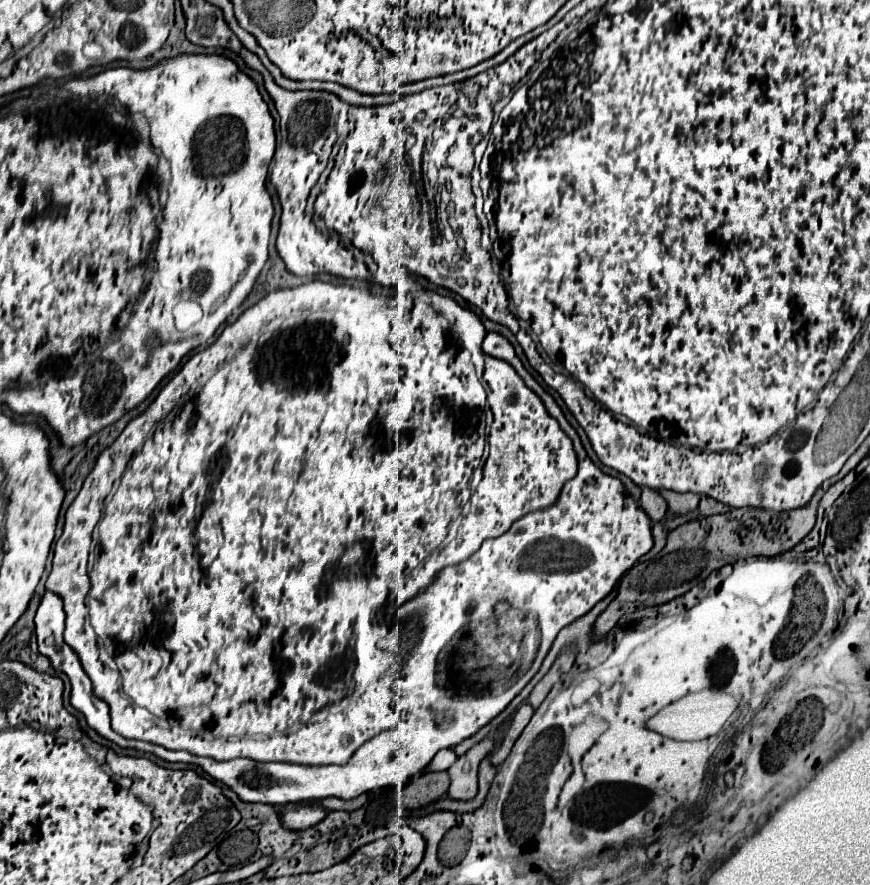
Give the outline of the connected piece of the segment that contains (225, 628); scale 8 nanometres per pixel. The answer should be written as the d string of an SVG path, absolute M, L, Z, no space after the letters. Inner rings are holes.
M404 274L404 276L402 276L402 282L400 282L400 288L382 288L382 286L376 286L376 290L374 290L374 292L372 292L372 290L368 290L368 288L354 288L354 286L332 286L332 284L326 284L326 282L324 282L324 281L321 281L321 280L319 280L319 279L316 279L316 280L314 280L314 281L312 281L312 282L308 282L308 284L302 284L302 286L297 286L297 287L294 287L294 288L286 288L286 290L274 290L274 292L270 292L270 294L268 294L268 296L264 296L264 298L262 298L262 300L260 300L260 302L258 302L258 304L254 304L254 306L252 306L252 308L248 308L248 310L246 310L246 312L244 312L244 314L242 314L242 316L240 316L240 318L238 318L238 320L236 320L236 322L234 322L234 324L228 324L228 326L226 326L226 328L224 328L224 332L222 332L222 334L220 334L220 336L218 336L218 338L216 338L216 342L214 342L214 344L212 344L212 346L208 346L208 348L206 348L206 350L202 350L202 352L196 352L196 354L194 354L194 356L192 356L192 358L190 358L190 360L188 360L188 362L186 362L186 364L184 364L184 366L182 366L182 368L180 368L180 370L178 370L178 372L176 372L176 374L174 374L174 376L172 376L172 378L170 378L170 380L168 380L168 382L166 382L166 386L162 386L162 388L160 388L160 392L158 392L158 396L156 396L156 398L154 398L154 402L152 402L152 404L150 404L150 406L148 406L148 408L146 408L146 410L144 410L144 412L142 412L142 414L140 414L140 416L136 416L136 418L132 418L132 420L130 420L130 422L128 422L128 424L126 424L126 428L124 428L124 430L122 430L122 434L120 434L120 436L118 436L118 438L116 438L116 440L114 440L114 442L112 442L112 444L110 444L110 446L108 446L108 448L106 448L106 450L104 450L104 452L102 452L102 454L100 454L100 456L98 456L98 460L96 460L96 466L94 466L94 470L92 470L92 472L90 472L90 474L88 474L88 478L86 478L86 480L84 480L84 484L82 484L82 490L80 490L80 492L78 492L78 496L76 496L76 498L74 498L74 502L72 502L72 504L70 504L70 508L68 508L68 512L66 512L66 524L64 524L64 528L63 528L63 532L62 532L62 535L61 535L61 536L62 536L62 540L60 540L60 542L64 542L64 544L60 544L60 572L64 572L64 576L68 576L68 580L80 580L80 584L90 584L90 624L92 624L92 628L94 628L94 632L96 632L96 636L98 636L98 642L100 642L100 644L102 644L102 646L104 646L104 650L106 650L106 652L108 652L108 654L110 654L110 656L112 656L112 658L113 658L113 662L109 662L109 664L104 664L104 666L106 666L106 668L110 668L110 670L112 670L112 672L118 672L118 686L120 686L120 692L118 692L118 700L114 700L114 702L112 702L112 704L110 704L110 716L112 716L112 728L114 728L114 730L116 730L116 732L118 732L118 734L122 734L122 736L124 736L124 738L136 738L136 740L144 740L144 742L150 742L150 744L160 744L160 746L164 746L164 748L168 748L168 750L186 750L186 752L190 752L190 754L196 754L196 756L210 756L210 758L214 758L214 760L234 760L234 758L240 758L240 756L244 756L244 758L252 758L252 760L258 760L258 762L274 762L274 760L276 760L276 762L290 762L290 764L302 764L302 766L328 766L328 764L344 764L344 762L348 762L348 760L350 760L350 756L352 756L352 754L354 754L354 752L356 752L356 750L358 750L358 748L360 748L360 746L362 746L362 744L364 744L364 742L366 742L366 740L370 740L370 738L372 738L372 736L376 736L376 734L378 734L378 730L384 730L384 728L394 728L394 726L396 726L396 724L398 724L398 720L400 720L400 716L402 716L402 698L398 698L398 696L400 696L400 694L398 694L398 690L396 690L396 688L392 688L392 686L384 686L384 688L382 688L382 686L380 686L380 684L382 684L382 682L380 682L380 680L382 680L382 672L384 672L384 674L394 674L394 668L400 668L400 666L394 666L394 662L386 662L386 658L388 658L388 656L386 656L386 654L388 654L388 652L372 652L372 644L374 644L374 640L380 640L380 636L392 636L392 634L394 634L394 632L392 632L392 628L390 628L390 624L384 624L384 622L388 622L388 620L390 620L390 618L392 618L392 612L394 612L394 614L396 614L396 608L400 608L400 606L402 606L402 604L404 604L404 602L408 602L408 600L410 600L410 598L414 598L414 596L416 596L416 594L418 594L418 592L420 592L420 590L422 590L422 588L426 588L426 586L428 586L428 584L430 584L430 582L432 582L432 580L434 580L434 574L436 574L436 572L440 572L440 570L442 570L442 568L445 568L445 567L447 567L447 566L451 566L451 565L452 565L452 564L458 564L458 562L462 562L462 560L466 560L466 558L468 558L468 556L472 556L472 554L474 554L474 552L476 552L476 550L478 550L478 548L480 548L480 544L482 544L482 542L484 542L484 540L486 540L486 538L498 538L498 536L502 536L502 534L504 534L504 532L508 532L508 528L510 528L510 526L512 526L512 524L514 524L514 522L516 522L516 520L518 520L518 518L522 518L522 516L524 516L524 514L530 514L530 512L536 512L536 510L542 510L542 508L548 508L548 506L552 506L552 504L554 504L554 502L556 502L556 500L558 500L558 494L560 494L560 490L562 490L562 486L564 486L564 484L566 484L566 482L568 482L568 480L570 480L570 478L574 478L574 476L576 476L576 470L578 470L578 458L576 458L576 452L574 452L574 448L572 448L572 442L570 442L570 438L568 438L568 436L566 436L566 434L564 434L564 432L562 432L562 430L560 430L560 428L558 428L558 424L556 424L556 420L552 420L552 416L548 416L548 412L546 412L546 408L544 408L544 404L540 404L540 398L538 398L538 396L536 396L536 394L534 394L534 392L528 392L528 386L526 386L526 384L524 384L524 380L520 380L520 376L518 376L518 374L516 374L516 370L514 370L514 368L510 368L510 366L508 366L508 364L506 364L506 362L504 362L504 360L496 360L496 358L492 358L492 356L484 356L484 376L482 376L482 377L483 377L483 378L481 378L481 380L482 380L482 382L480 382L480 380L478 380L478 376L476 376L476 370L474 370L474 364L472 364L472 360L470 360L470 346L476 346L476 348L478 348L478 346L480 346L480 342L482 342L482 338L484 338L484 332L486 332L486 330L484 330L484 326L482 326L482 322L480 322L480 320L478 320L478 316L476 316L476 314L472 314L472 312L470 312L470 310L466 310L466 308L462 308L462 310L458 310L458 312L462 312L462 314L466 314L466 316L450 316L450 318L448 318L448 320L444 320L444 316L440 316L440 312L436 312L436 310L434 310L434 308L432 308L432 306L430 306L430 304L428 304L428 302L424 302L424 300L422 300L422 298L418 298L418 300L414 300L414 296L408 296L408 294L404 294L404 292L406 292L406 290L410 290L410 282L412 282L412 278L410 278L410 276L408 276L408 274ZM448 322L450 322L450 326L452 326L452 330L454 330L454 336L456 336L456 340L460 340L460 344L462 344L462 346L464 346L464 348L466 348L466 350L468 350L468 352L464 352L464 348L460 348L460 344L456 344L456 340L452 340L452 332L448 332ZM442 336L444 336L444 338L446 338L446 350L448 350L448 360L440 360L440 356L442 356ZM94 528L96 528L96 532L98 532L98 552L94 552L94 562L92 562L92 568L88 568L88 570L86 570L86 566L88 566L88 550L90 550L90 544L92 544L92 532L94 532Z

